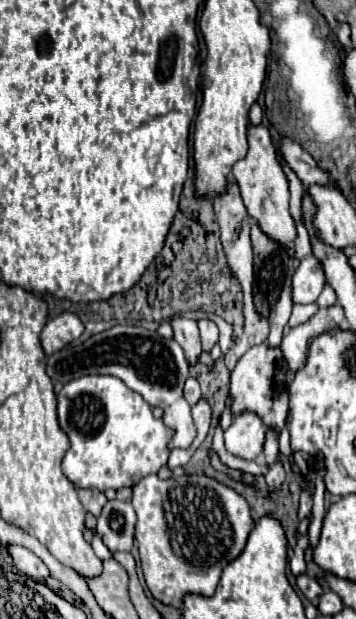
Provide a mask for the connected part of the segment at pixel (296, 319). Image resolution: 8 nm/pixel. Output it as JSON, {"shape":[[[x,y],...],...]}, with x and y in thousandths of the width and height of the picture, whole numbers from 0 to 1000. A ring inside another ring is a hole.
{"shape":[[[879,489],[874,493],[823,493],[823,506],[812,515],[812,528],[834,528],[846,522],[862,522],[879,512]]]}

